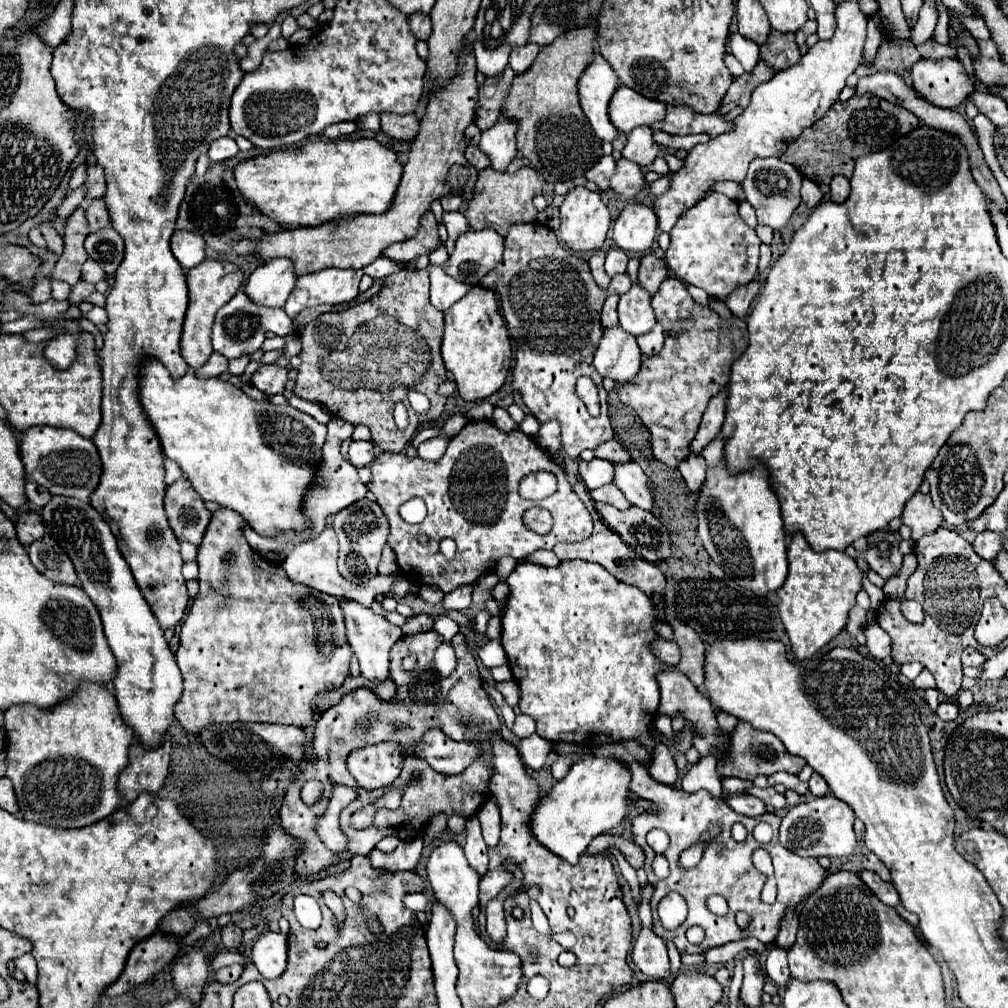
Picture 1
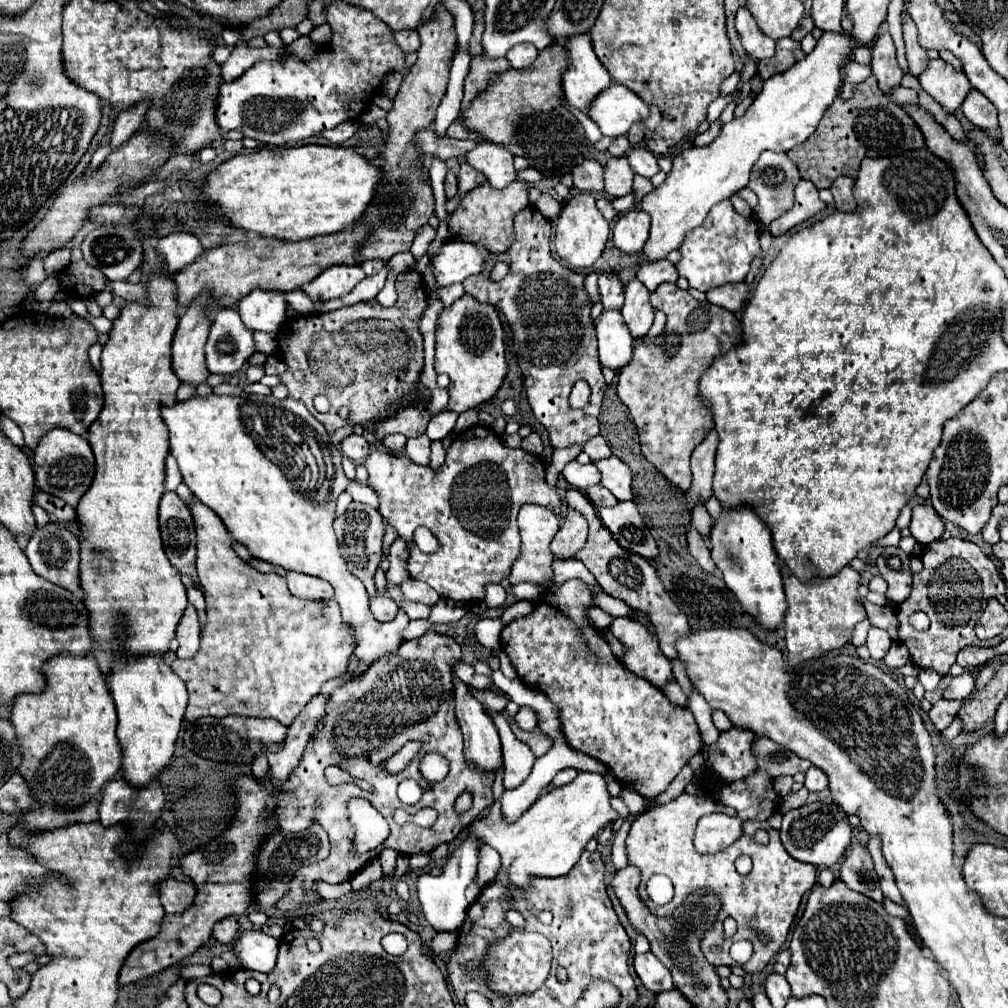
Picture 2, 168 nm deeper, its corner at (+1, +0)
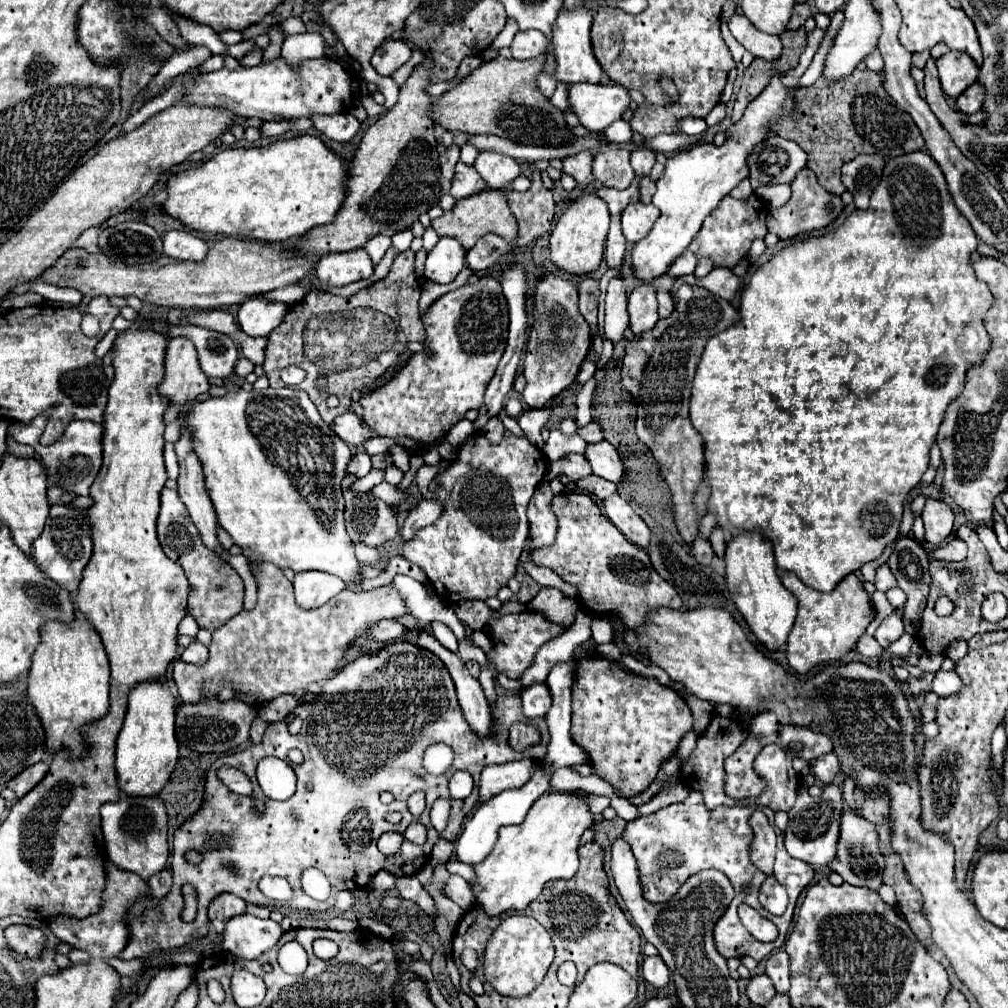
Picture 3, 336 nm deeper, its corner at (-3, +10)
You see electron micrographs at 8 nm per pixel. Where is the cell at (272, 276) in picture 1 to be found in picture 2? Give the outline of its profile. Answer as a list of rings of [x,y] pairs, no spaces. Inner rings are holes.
[[[252,289],[246,299],[238,303],[238,313],[252,331],[278,333],[286,319],[286,291],[280,289]]]

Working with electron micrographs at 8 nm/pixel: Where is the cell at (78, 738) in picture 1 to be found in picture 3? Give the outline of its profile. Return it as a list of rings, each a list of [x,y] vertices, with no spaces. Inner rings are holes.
[[[76,617],[70,623],[46,621],[40,627],[40,637],[42,641],[32,655],[28,673],[28,699],[38,709],[46,729],[46,753],[54,755],[66,749],[72,757],[84,755],[86,747],[80,741],[80,727],[104,717],[110,707],[108,655],[100,635],[84,617]]]

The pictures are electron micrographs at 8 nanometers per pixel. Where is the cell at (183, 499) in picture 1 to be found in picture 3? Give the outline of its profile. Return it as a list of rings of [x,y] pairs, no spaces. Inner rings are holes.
[[[168,487],[162,489],[162,505],[160,505],[156,533],[158,533],[158,541],[164,549],[164,553],[172,561],[182,565],[182,569],[190,581],[192,593],[188,597],[188,613],[196,619],[196,623],[200,627],[204,627],[208,631],[216,631],[228,619],[232,619],[234,615],[238,615],[242,611],[244,583],[242,583],[240,575],[202,543],[198,529],[190,521],[190,515],[174,489],[168,489]]]

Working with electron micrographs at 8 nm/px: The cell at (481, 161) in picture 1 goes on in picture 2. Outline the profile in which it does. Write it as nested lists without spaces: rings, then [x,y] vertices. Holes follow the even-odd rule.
[[[462,163],[460,165],[460,173],[458,173],[458,189],[460,189],[460,193],[468,193],[470,189],[474,189],[476,185],[480,185],[482,181],[484,181],[486,177],[480,173],[480,171],[476,171],[470,163]]]

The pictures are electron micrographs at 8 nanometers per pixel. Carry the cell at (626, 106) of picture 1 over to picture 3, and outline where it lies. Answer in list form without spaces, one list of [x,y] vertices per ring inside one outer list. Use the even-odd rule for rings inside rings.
[[[568,85],[568,105],[580,125],[570,127],[576,137],[602,133],[612,121],[620,119],[630,105],[628,89],[620,85]],[[582,125],[588,129],[582,129]],[[592,131],[592,133],[590,133]]]

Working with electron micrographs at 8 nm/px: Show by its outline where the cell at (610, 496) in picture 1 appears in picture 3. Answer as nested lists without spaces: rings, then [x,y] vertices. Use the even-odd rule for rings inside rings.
[[[588,475],[588,477],[580,479],[580,481],[576,481],[576,487],[586,491],[588,495],[594,495],[600,501],[604,501],[606,497],[616,493],[616,485],[614,483],[602,479],[602,477],[596,477],[596,475]]]

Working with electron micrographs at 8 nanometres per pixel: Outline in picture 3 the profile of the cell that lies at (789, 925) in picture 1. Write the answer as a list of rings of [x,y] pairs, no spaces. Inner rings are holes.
[[[776,951],[766,961],[766,975],[774,981],[776,993],[788,993],[790,989],[790,973],[788,973],[788,957],[784,951]]]

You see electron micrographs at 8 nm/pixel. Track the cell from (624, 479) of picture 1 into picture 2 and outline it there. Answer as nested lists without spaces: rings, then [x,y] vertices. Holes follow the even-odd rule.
[[[608,457],[608,459],[600,459],[600,461],[594,461],[596,467],[600,469],[602,473],[602,485],[608,487],[612,491],[612,495],[618,499],[618,501],[630,501],[634,499],[634,493],[632,493],[632,471],[630,467],[620,461],[618,457]]]

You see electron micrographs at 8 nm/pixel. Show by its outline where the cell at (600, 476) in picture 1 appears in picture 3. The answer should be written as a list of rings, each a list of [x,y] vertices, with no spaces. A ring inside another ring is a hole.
[[[564,455],[558,461],[550,461],[548,469],[546,469],[546,479],[552,481],[560,475],[566,475],[570,481],[578,481],[586,475],[590,475],[592,469],[588,465],[588,461],[582,455]]]

